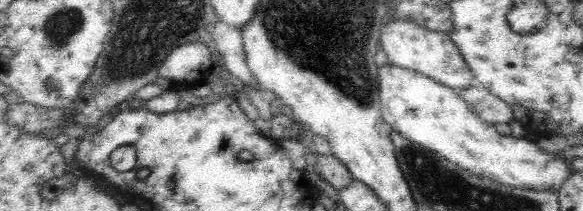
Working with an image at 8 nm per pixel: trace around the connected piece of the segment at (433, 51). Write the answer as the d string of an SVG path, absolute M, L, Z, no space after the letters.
M401 20L388 21L380 31L380 47L386 53L390 64L423 73L434 81L448 88L459 90L475 84L474 76L462 59L458 48L453 44L451 37L440 30L429 30L420 27L416 22Z

